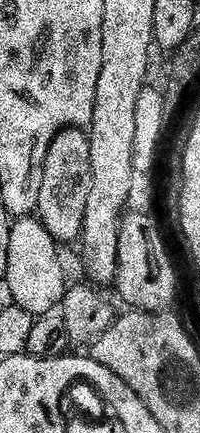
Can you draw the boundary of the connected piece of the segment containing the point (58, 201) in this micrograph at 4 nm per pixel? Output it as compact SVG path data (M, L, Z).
M69 128L64 130L50 144L50 152L46 152L46 164L42 172L42 192L38 196L38 208L36 214L40 222L50 232L50 236L57 244L64 242L75 243L80 233L84 231L86 220L86 200L90 200L90 188L92 187L92 157L90 156L90 137L83 129Z

